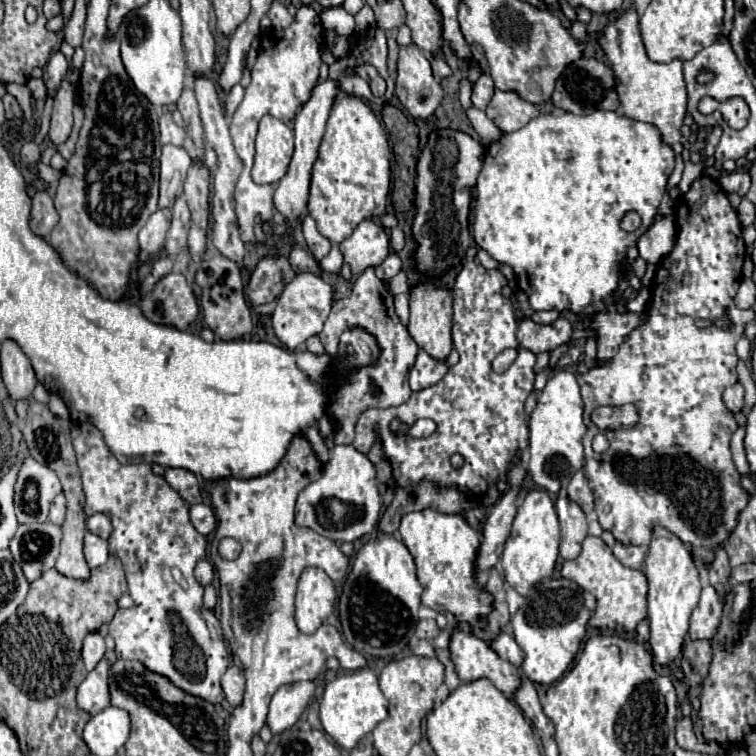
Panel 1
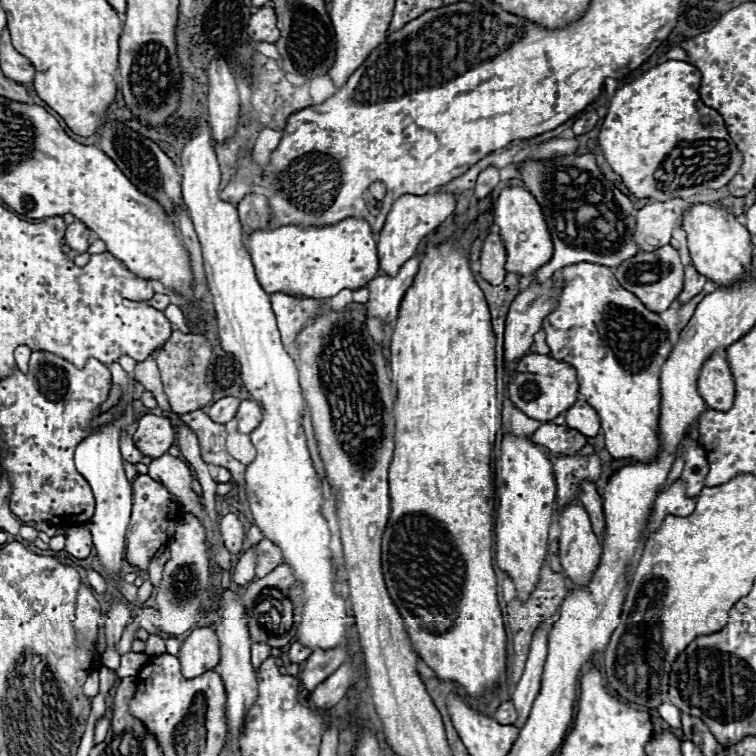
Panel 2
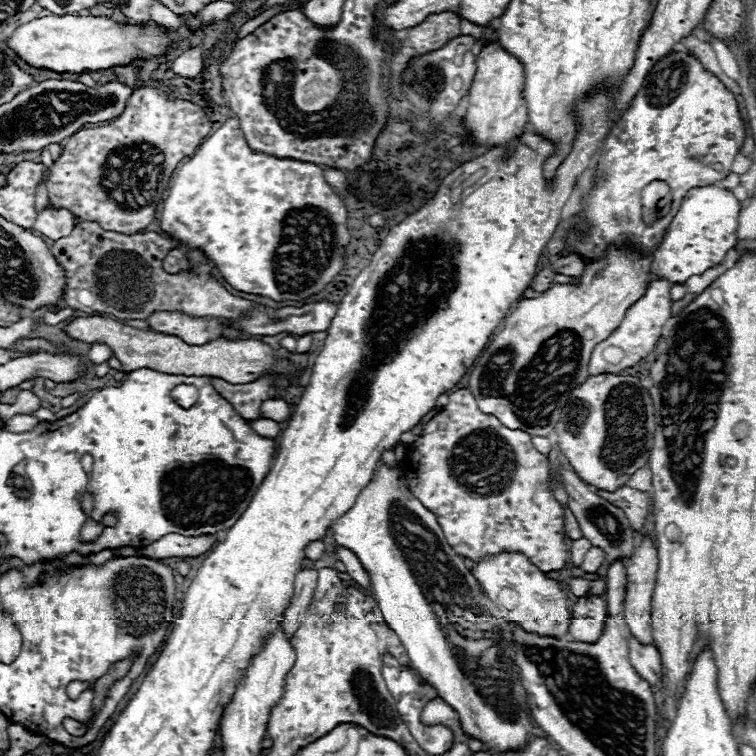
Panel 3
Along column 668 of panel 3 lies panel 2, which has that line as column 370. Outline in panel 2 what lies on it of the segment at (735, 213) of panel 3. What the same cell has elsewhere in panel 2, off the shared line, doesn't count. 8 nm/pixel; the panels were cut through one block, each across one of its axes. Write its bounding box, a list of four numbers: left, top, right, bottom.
[244,218,380,298]

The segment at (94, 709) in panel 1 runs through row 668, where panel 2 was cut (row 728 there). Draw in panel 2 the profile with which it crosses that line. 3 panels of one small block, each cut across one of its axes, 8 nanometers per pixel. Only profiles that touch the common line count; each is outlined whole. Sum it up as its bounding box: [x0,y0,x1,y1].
[94,716,110,744]

